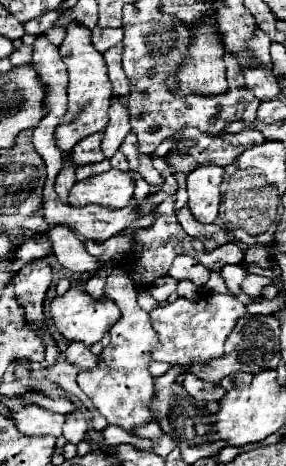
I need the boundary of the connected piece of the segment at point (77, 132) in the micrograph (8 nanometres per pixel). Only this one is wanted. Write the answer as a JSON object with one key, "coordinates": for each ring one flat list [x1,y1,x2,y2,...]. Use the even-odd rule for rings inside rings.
{"coordinates":[[80,24,66,28,66,38,60,46,60,56,62,56,64,64,68,66,68,76,70,76,68,98,76,100,76,102,74,102,74,108,70,108,70,112,66,112,64,124,60,124,56,128,54,138,56,138,58,148,64,154,68,154,72,150,72,146,76,146,82,138,106,130,108,108,110,108,110,100,112,100,112,84,106,74,104,56,92,46,88,28,80,26],[74,112,78,112,78,114,74,114]]}

